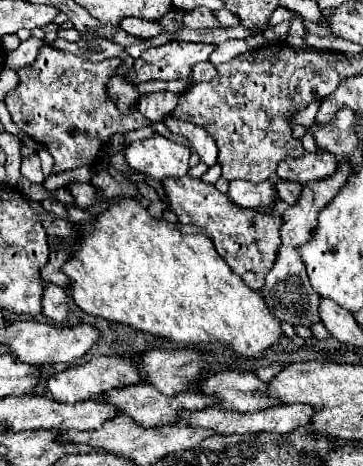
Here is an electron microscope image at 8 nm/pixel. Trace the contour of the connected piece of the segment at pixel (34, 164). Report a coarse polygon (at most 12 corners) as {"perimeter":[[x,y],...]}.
{"perimeter":[[38,154],[22,160],[20,174],[34,184],[44,182]]}

